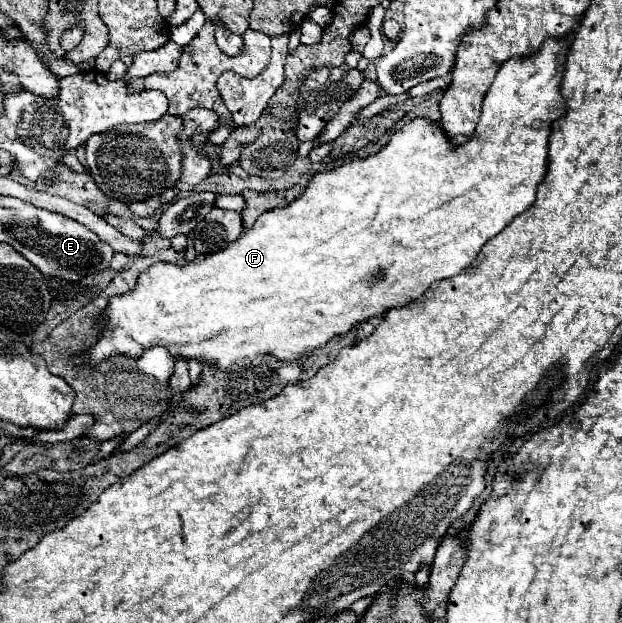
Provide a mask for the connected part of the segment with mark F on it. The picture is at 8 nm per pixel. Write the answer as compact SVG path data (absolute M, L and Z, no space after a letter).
M547 39L545 45L539 49L539 53L531 55L529 59L521 57L521 59L509 59L507 63L503 63L495 75L493 85L489 87L483 99L483 109L481 109L475 135L465 145L453 147L437 123L431 123L429 119L413 119L403 129L399 129L391 137L387 147L383 147L379 153L365 159L355 159L327 173L317 173L309 181L305 191L293 203L289 203L287 207L279 207L279 209L263 213L251 229L241 233L241 237L231 243L231 247L225 247L213 255L197 255L193 261L185 261L183 265L163 263L163 261L151 265L139 275L135 289L109 299L105 311L101 313L95 325L99 329L99 343L73 355L73 365L97 367L101 361L115 355L131 355L131 359L137 359L149 347L155 347L155 345L165 347L175 359L187 359L187 361L195 359L199 363L213 365L219 371L227 371L237 361L243 361L243 359L253 361L263 355L271 355L281 363L295 363L301 357L305 357L307 351L323 347L327 341L331 341L337 335L349 333L355 327L355 323L365 323L371 317L383 315L391 307L401 307L421 297L437 281L461 273L469 263L473 263L473 259L479 255L479 251L491 237L503 231L515 219L517 213L523 213L535 201L537 185L543 181L545 171L547 171L545 169L547 167L547 137L551 133L551 121L555 121L557 117L561 117L561 113L565 113L565 103L563 103L563 97L559 95L565 55L567 55L565 41Z

